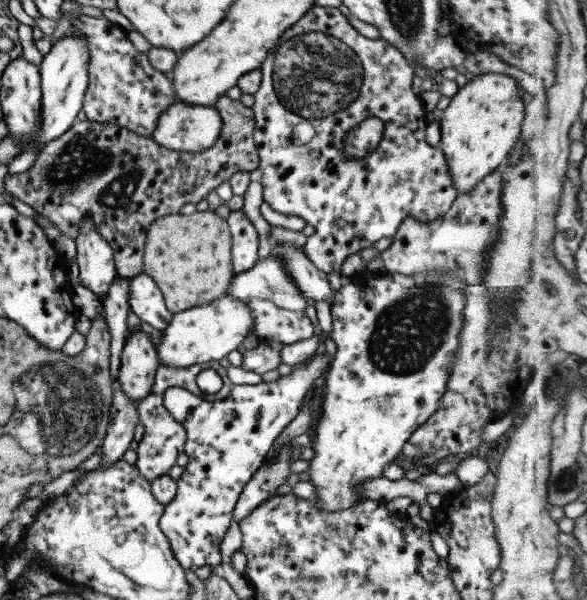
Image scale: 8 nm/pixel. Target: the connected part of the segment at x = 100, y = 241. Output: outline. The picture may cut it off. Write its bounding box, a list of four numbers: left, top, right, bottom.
[72,214,116,298]

